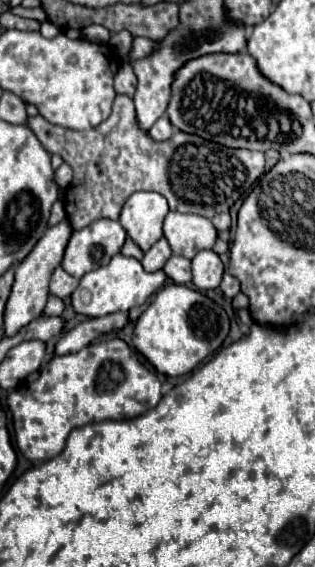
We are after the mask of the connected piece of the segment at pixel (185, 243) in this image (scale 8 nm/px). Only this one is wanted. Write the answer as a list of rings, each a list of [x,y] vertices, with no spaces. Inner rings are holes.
[[[167,213],[163,223],[163,235],[175,255],[193,259],[203,249],[213,249],[217,241],[215,227],[201,215]]]

